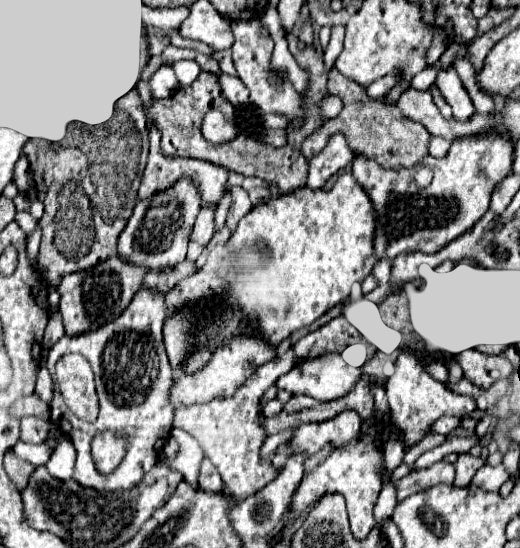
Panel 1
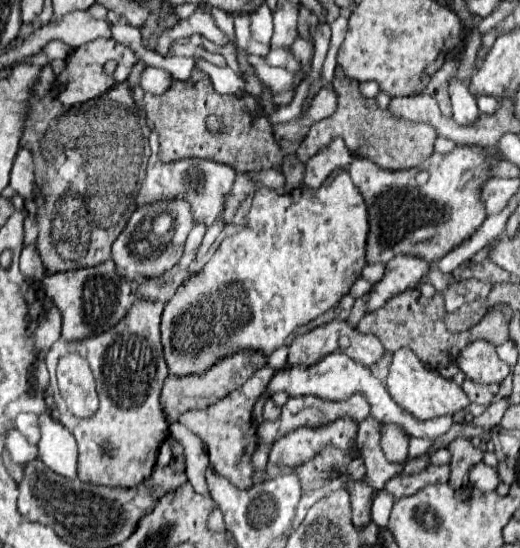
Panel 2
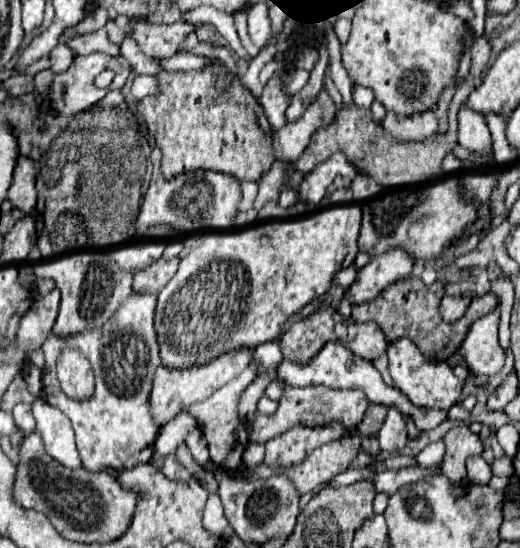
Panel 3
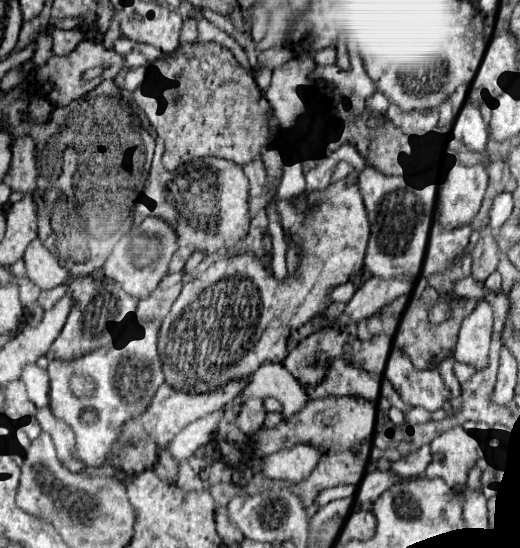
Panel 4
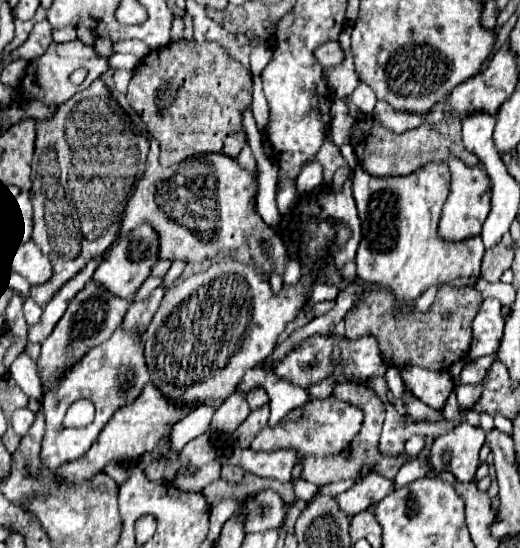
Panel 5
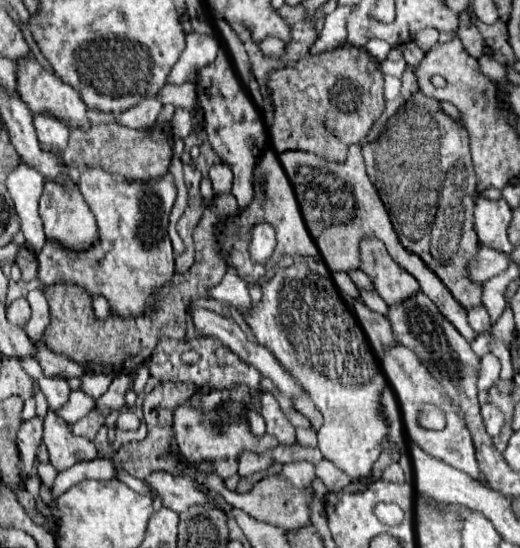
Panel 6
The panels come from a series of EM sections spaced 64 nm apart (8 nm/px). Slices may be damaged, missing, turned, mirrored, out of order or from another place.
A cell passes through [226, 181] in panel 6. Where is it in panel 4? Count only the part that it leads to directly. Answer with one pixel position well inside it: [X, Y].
[318, 178]

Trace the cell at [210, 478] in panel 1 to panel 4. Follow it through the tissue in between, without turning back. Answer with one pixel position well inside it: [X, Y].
[277, 516]

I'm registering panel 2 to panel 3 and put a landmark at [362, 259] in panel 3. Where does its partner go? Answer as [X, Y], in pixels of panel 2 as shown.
[364, 273]

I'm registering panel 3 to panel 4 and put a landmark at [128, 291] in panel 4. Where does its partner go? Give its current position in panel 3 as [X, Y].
[119, 272]

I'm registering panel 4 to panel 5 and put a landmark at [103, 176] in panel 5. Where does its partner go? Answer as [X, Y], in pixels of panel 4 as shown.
[107, 177]

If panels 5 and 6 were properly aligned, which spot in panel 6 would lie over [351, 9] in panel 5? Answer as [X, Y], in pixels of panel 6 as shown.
[185, 3]

